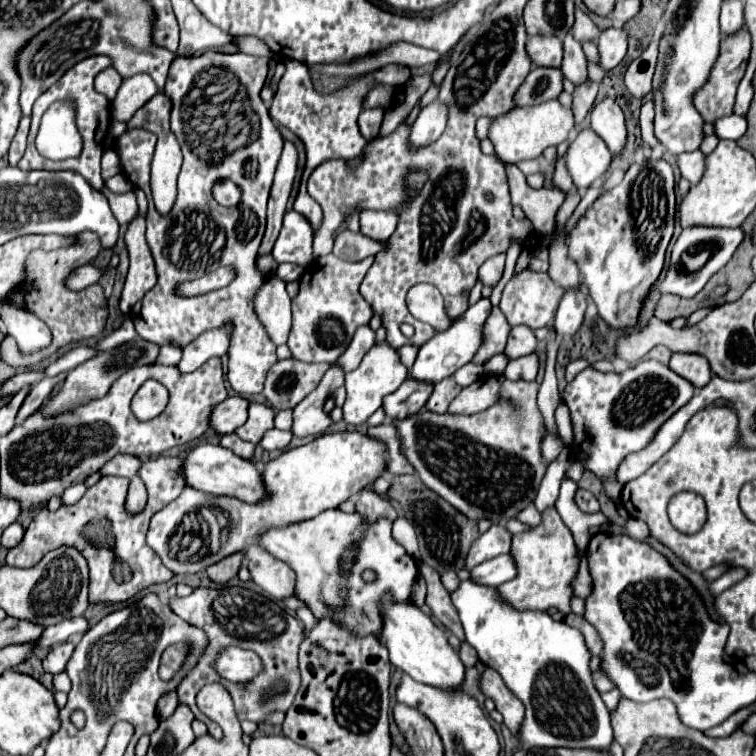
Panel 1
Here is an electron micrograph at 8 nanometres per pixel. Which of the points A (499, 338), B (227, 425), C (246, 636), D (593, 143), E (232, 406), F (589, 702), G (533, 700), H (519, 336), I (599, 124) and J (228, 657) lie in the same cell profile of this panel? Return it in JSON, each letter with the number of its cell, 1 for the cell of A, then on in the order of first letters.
{"A":1,"B":2,"C":3,"D":4,"E":2,"F":5,"G":5,"H":6,"I":7,"J":8}

